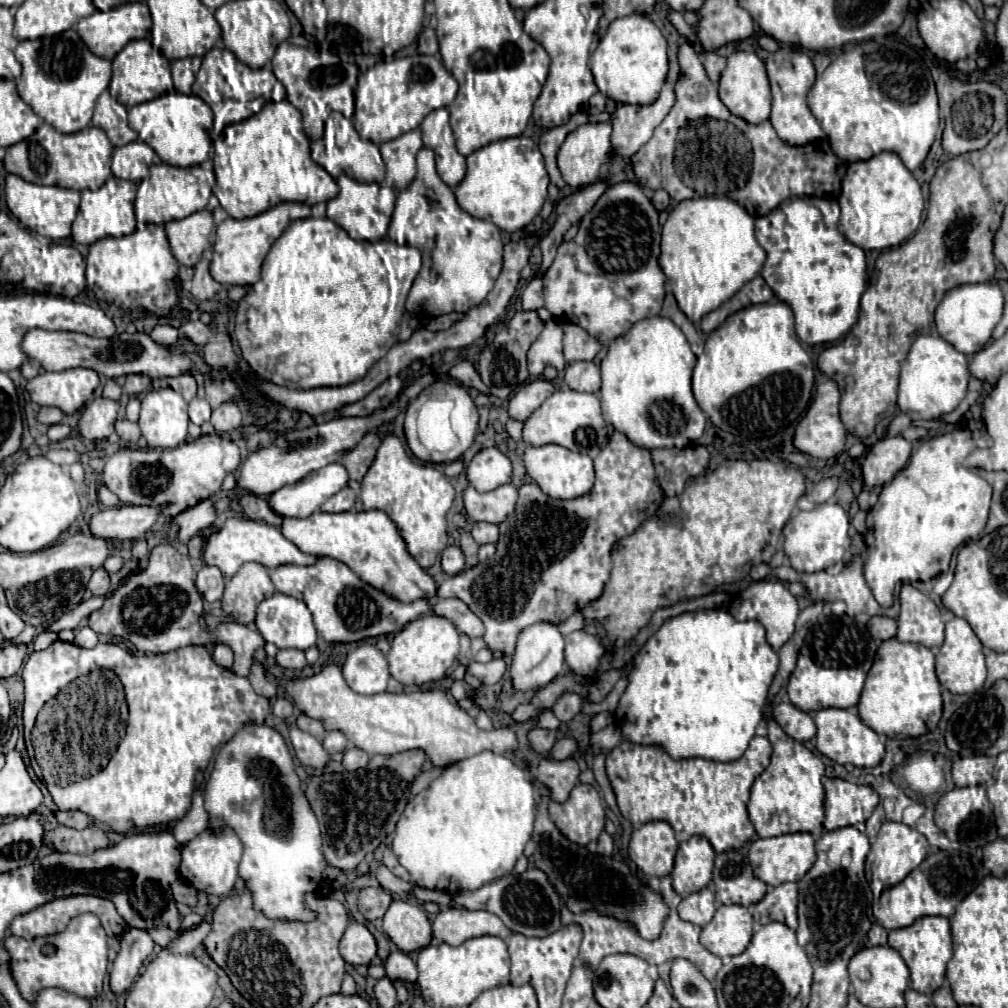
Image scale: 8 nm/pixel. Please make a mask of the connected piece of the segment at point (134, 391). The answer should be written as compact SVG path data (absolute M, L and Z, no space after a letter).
M128 375L126 385L124 385L124 393L126 395L140 395L148 389L148 383L152 385L152 379L148 379L148 375Z

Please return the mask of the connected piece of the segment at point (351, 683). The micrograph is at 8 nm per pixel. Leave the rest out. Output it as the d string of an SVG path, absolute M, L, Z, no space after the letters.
M360 645L354 649L342 667L348 687L358 695L376 695L386 691L390 679L386 657L376 645Z

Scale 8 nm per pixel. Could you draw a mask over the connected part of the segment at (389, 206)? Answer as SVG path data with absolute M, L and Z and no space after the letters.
M346 175L338 179L338 187L340 187L338 195L328 201L328 211L326 211L328 219L338 223L342 229L346 229L346 233L356 241L372 241L372 243L380 241L388 231L388 223L396 203L396 193L386 185L358 183Z

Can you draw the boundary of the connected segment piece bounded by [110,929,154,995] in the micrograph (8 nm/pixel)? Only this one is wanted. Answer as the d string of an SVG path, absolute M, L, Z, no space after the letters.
M128 929L122 935L122 949L114 959L114 967L110 973L110 991L122 995L130 989L136 975L140 973L142 963L152 955L154 941L142 929Z

